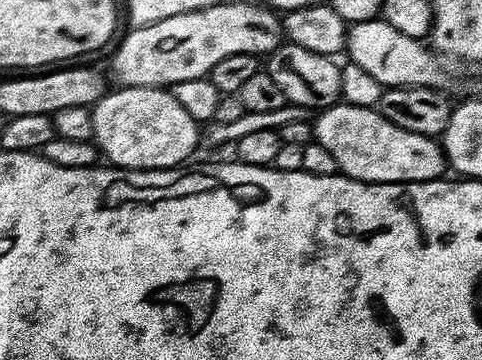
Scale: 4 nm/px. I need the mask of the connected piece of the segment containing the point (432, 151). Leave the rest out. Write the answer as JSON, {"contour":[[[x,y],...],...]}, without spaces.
{"contour":[[[342,101],[332,107],[324,107],[313,119],[313,139],[333,156],[340,172],[350,179],[359,179],[362,183],[420,183],[444,178],[448,170],[447,159],[443,156],[443,145],[438,138],[409,133],[409,129],[401,129],[401,125],[393,125],[376,108],[349,105]]]}

